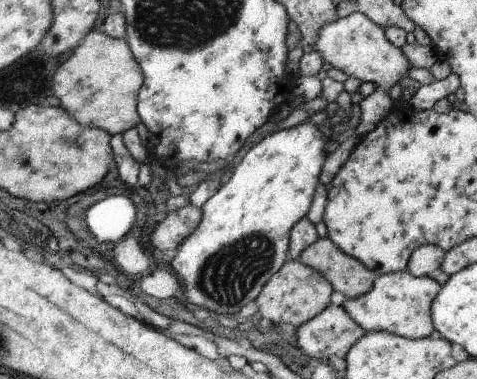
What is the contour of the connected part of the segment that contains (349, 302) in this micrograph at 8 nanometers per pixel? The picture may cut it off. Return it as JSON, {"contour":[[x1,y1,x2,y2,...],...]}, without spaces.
{"contour":[[409,271,378,276,373,288,360,298,346,297,341,308,365,330,365,332,385,331,407,339,428,338,435,335,431,322,431,304,439,294,441,284,429,276,416,277]]}

